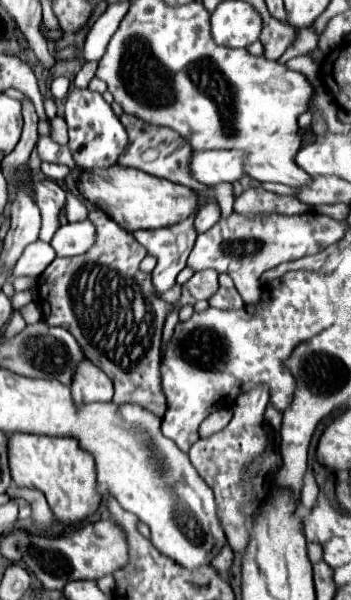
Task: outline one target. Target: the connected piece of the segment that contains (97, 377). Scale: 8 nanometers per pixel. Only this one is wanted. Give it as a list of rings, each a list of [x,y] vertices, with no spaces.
[[[83,360],[77,376],[71,384],[71,394],[75,406],[83,406],[89,402],[111,402],[113,400],[113,384],[105,372],[101,372],[89,360]]]

